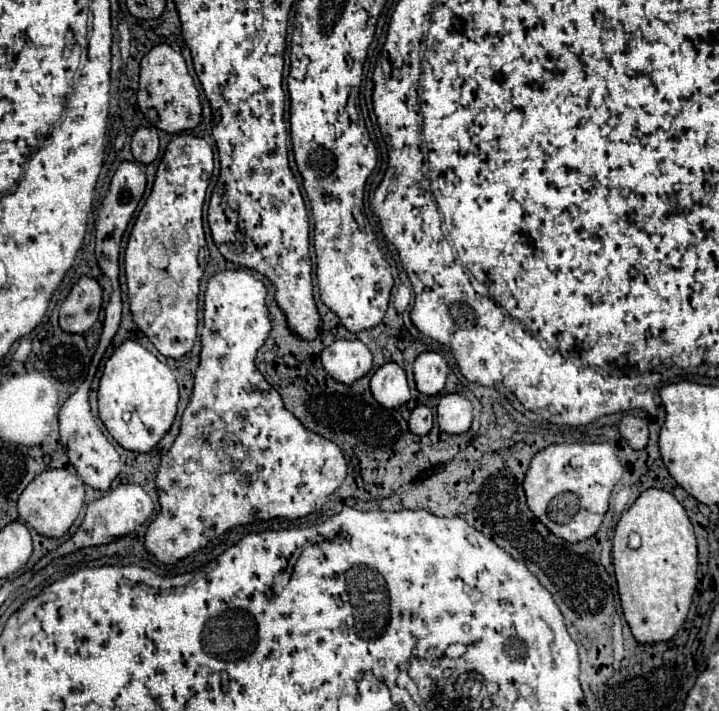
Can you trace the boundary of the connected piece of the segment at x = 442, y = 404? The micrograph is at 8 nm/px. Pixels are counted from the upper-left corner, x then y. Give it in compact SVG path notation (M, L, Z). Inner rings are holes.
M443 395L437 405L437 423L449 435L467 433L473 419L471 403L461 395Z

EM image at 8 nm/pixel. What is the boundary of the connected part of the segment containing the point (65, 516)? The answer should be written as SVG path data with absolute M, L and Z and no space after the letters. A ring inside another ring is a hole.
M49 469L37 475L21 493L19 497L19 515L21 519L31 525L39 535L45 537L63 537L73 521L77 519L81 507L83 507L83 497L85 489L83 483L69 473L67 469Z

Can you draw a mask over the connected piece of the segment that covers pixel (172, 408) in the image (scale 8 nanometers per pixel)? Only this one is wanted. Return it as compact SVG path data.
M123 341L107 359L99 381L99 417L111 437L129 451L151 451L175 421L179 385L173 371L137 341Z

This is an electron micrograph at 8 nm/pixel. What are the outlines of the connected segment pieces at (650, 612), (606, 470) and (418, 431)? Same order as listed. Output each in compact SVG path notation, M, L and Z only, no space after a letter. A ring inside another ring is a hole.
M647 489L643 491L637 501L623 511L613 537L613 565L615 577L619 585L619 599L623 607L623 615L639 643L657 643L669 641L687 619L695 587L697 587L697 539L693 533L693 525L683 509L683 505L665 489ZM629 533L641 535L641 547L629 547Z
M553 443L539 451L527 469L527 507L553 535L579 543L593 537L601 527L609 495L621 473L623 467L609 443Z
M417 405L413 411L411 411L411 417L409 417L409 429L411 433L415 435L425 435L429 433L433 427L433 415L431 415L431 409L427 409L425 405Z

